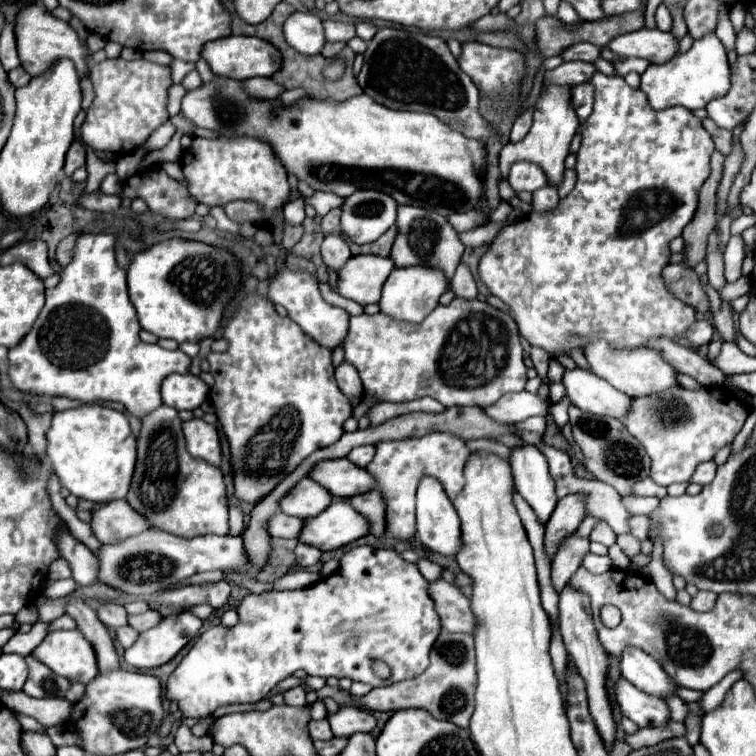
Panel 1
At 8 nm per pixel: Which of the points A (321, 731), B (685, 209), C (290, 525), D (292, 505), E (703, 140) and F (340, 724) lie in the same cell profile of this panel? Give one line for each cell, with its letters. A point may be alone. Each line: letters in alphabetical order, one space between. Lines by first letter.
A
B E
C
D
F

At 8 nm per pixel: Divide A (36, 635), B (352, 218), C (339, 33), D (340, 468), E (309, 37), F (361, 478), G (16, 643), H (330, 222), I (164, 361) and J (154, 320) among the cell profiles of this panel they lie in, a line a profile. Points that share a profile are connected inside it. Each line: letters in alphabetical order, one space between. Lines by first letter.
A G
B
C
D F
E
H
I
J

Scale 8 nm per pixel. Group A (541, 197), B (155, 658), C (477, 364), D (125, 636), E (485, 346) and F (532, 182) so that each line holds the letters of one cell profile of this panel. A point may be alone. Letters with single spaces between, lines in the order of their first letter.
A
B
C E
D
F

